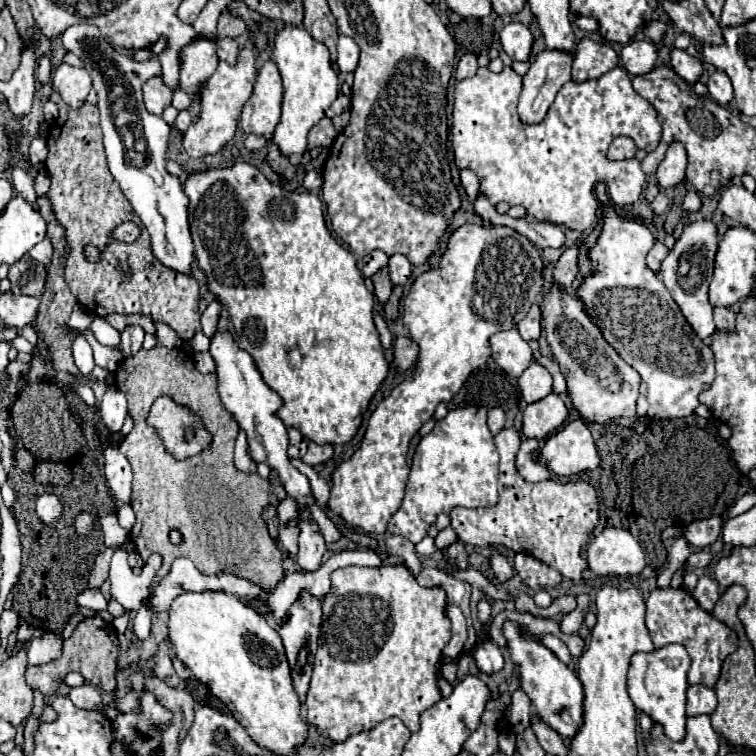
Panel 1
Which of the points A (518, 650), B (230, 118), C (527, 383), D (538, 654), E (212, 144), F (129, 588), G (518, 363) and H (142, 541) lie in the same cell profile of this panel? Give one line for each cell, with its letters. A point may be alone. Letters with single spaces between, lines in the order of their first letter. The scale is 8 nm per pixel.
A D
B E
C
F
G
H

